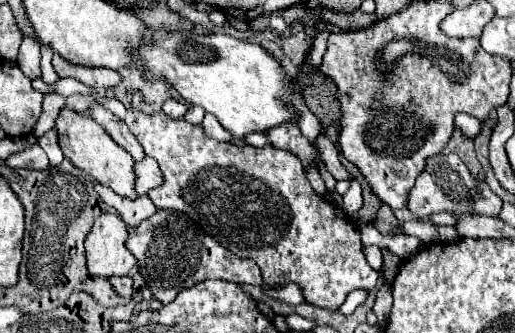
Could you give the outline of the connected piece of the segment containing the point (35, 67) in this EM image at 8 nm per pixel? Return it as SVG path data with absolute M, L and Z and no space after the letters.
M24 38L16 64L28 78L38 78L40 76L40 44L36 40Z

